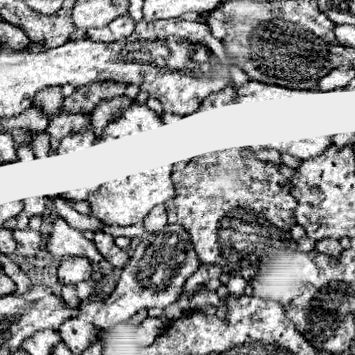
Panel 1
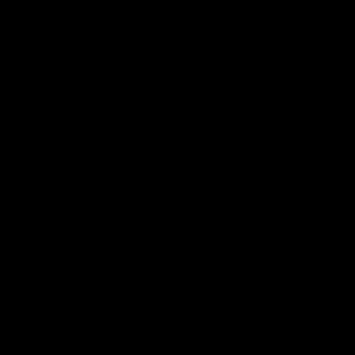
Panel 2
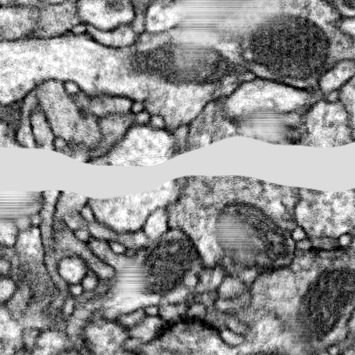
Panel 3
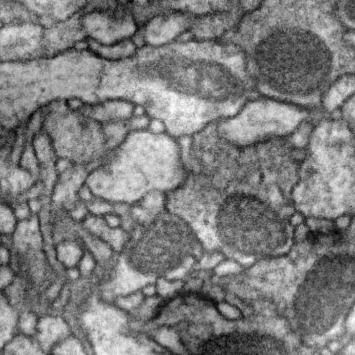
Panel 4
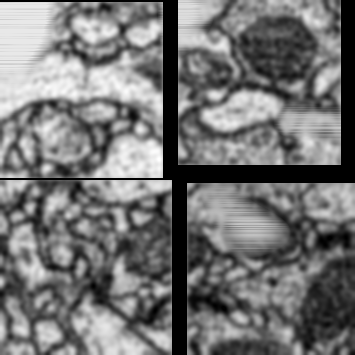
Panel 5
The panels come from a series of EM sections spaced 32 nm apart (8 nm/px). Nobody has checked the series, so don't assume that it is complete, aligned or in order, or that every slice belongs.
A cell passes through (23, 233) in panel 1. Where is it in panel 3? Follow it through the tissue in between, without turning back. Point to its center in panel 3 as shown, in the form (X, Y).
(29, 246)

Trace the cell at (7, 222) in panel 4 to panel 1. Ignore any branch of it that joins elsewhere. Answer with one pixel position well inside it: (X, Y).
(3, 240)

